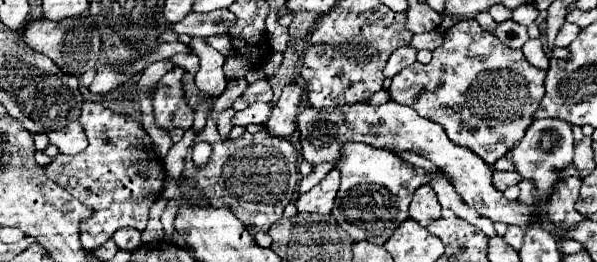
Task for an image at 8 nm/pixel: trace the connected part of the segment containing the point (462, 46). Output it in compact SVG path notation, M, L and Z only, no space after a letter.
M475 19L459 21L455 27L445 31L443 43L433 51L433 59L423 65L415 61L393 77L389 87L391 99L413 107L421 117L439 123L455 145L463 145L477 153L485 163L493 165L497 159L505 157L519 139L523 139L527 127L533 123L533 113L539 109L545 91L545 71L527 63L519 49L505 47L493 33L479 27Z

